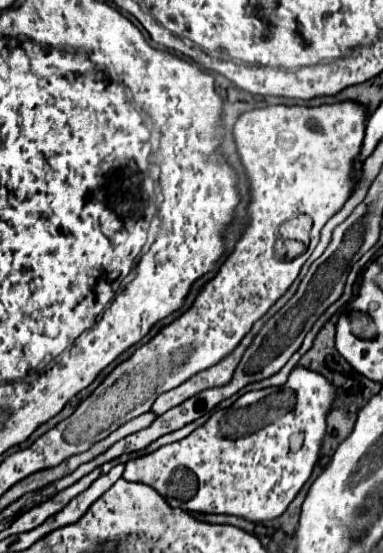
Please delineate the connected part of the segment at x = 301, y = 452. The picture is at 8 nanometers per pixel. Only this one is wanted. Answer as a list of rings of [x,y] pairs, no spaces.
[[[297,365],[283,387],[249,391],[229,409],[215,411],[185,439],[127,461],[123,479],[151,485],[171,507],[179,507],[183,511],[235,515],[253,523],[271,521],[289,507],[289,503],[301,491],[301,485],[305,485],[305,481],[311,477],[313,467],[319,461],[323,437],[327,433],[327,415],[335,401],[335,393],[333,383],[321,373],[301,369],[301,365]]]

